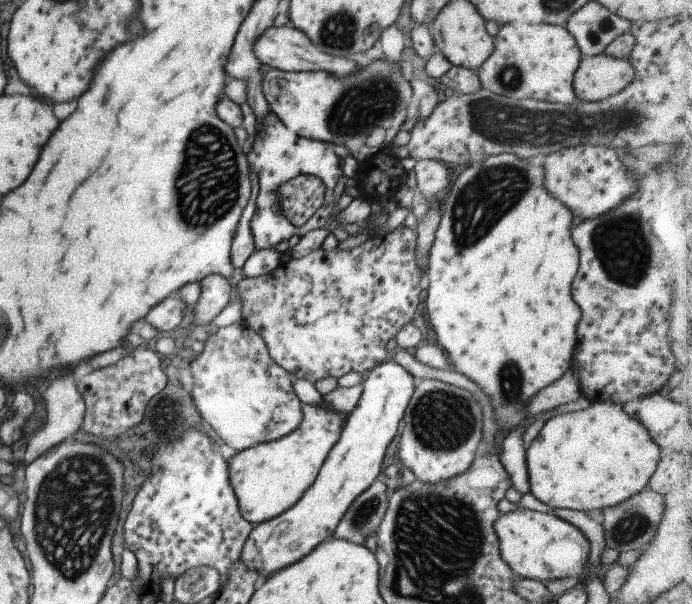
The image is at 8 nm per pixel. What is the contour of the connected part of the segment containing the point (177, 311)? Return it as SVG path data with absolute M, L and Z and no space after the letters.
M174 293L154 306L144 320L160 332L170 332L182 322L187 307L188 304L177 293Z

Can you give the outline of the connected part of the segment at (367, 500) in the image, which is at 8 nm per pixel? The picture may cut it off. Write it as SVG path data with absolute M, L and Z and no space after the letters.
M383 477L374 480L370 488L350 504L331 536L336 540L349 540L361 545L369 536L376 536L388 508L392 487L393 484Z

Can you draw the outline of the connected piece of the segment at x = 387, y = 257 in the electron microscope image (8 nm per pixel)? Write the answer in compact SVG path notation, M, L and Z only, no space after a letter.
M401 225L400 227L390 230L390 232L378 237L371 235L364 243L352 248L352 249L340 249L338 247L324 251L318 249L314 252L310 252L302 258L296 259L286 257L285 260L278 265L272 272L266 275L258 276L256 278L244 277L236 286L236 294L238 299L241 300L241 316L242 323L250 328L254 328L256 332L262 337L266 344L266 348L272 357L272 360L284 368L288 372L295 374L298 380L308 380L312 384L320 381L323 378L333 377L341 378L348 372L359 372L363 374L376 368L382 361L388 356L386 353L386 344L392 338L396 337L401 328L404 328L407 324L417 322L422 318L422 306L424 287L422 278L422 272L420 272L420 266L416 262L416 238L417 232L414 232L411 228Z

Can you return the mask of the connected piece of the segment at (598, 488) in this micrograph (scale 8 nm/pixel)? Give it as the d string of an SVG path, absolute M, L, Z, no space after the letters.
M602 401L590 407L560 414L548 419L544 428L525 450L529 490L534 498L553 509L572 509L584 512L613 507L638 494L656 470L662 449L652 440L642 422L628 416L623 405Z

